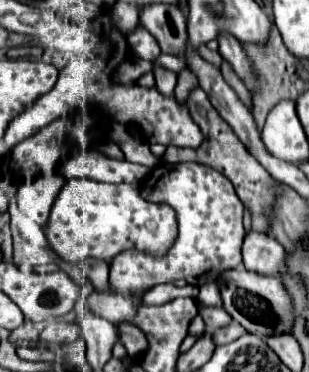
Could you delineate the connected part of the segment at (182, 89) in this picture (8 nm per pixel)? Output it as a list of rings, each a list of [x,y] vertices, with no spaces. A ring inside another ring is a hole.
[[[182,70],[180,74],[178,74],[178,84],[176,84],[174,94],[178,103],[183,104],[186,102],[186,98],[188,98],[188,94],[194,90],[198,86],[198,80],[196,80],[196,76],[190,72],[190,70]]]

